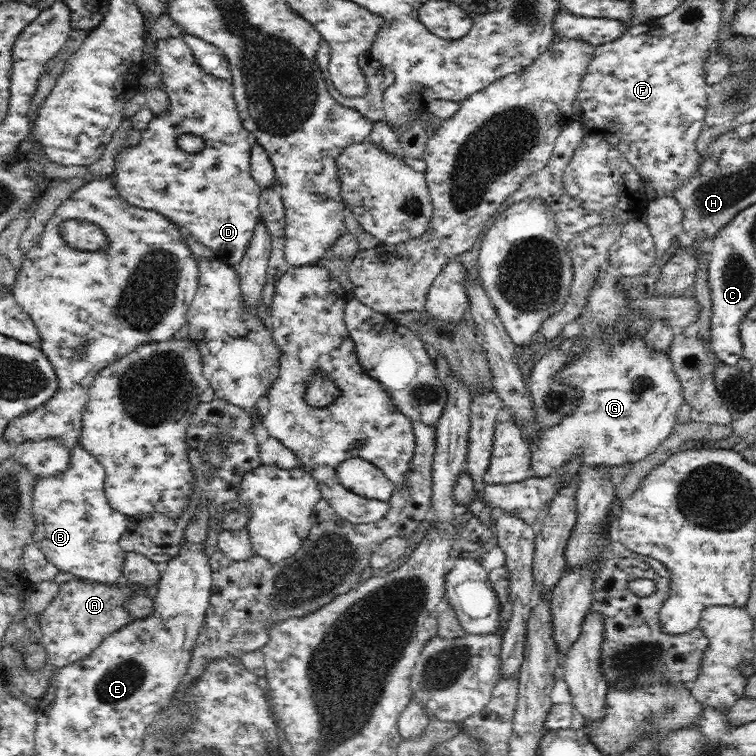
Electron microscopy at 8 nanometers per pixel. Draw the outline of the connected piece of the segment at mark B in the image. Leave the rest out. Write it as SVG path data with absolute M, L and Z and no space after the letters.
M74 446L70 448L70 468L62 474L56 474L56 476L39 476L36 475L36 482L34 484L34 492L32 492L32 508L33 517L36 521L37 528L35 529L35 538L39 541L37 546L39 550L43 552L45 558L48 562L54 564L59 571L64 571L67 573L72 573L77 578L82 578L83 580L90 580L93 582L100 582L102 584L113 584L118 582L118 578L122 576L124 569L124 560L126 552L120 547L120 540L125 531L127 530L128 517L117 510L114 510L109 504L106 498L106 493L104 490L105 485L105 468L92 456L89 452L83 449L82 446Z

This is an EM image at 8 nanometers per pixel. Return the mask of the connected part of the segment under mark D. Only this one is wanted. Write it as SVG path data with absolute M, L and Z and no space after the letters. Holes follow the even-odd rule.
M182 35L158 39L155 46L156 63L162 71L163 90L169 96L168 110L154 116L146 130L141 131L138 144L123 148L114 158L115 190L129 205L154 210L168 217L193 235L195 240L211 248L221 261L237 268L259 220L258 206L262 191L251 175L250 133L243 128L242 118L236 108L232 81L204 73ZM180 136L201 136L205 142L202 152L194 154L182 151L176 143L176 138Z

